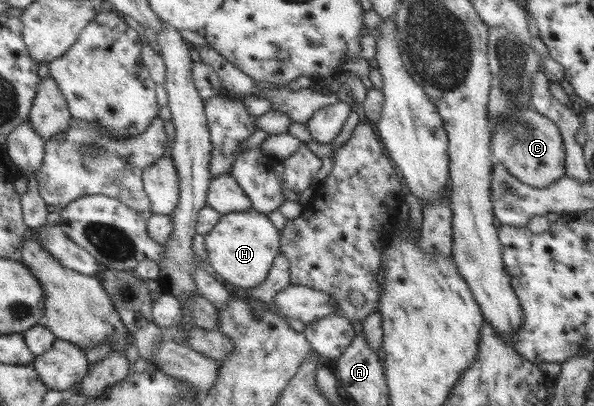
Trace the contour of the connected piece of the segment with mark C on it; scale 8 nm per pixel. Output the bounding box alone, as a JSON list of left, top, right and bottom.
[491,106,565,188]

